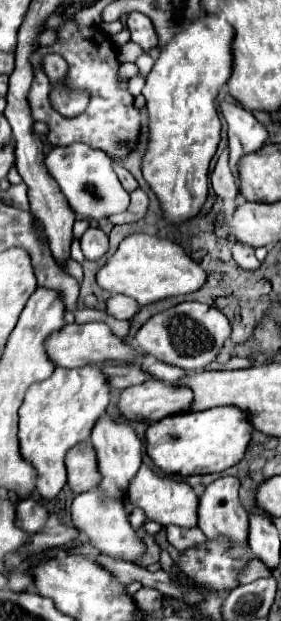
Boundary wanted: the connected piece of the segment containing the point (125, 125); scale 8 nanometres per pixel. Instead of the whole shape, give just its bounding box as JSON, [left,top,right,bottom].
[29,23,139,159]

